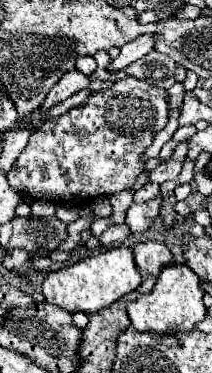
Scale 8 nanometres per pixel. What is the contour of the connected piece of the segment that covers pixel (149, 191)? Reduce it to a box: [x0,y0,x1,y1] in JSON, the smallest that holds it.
[134,184,160,202]

